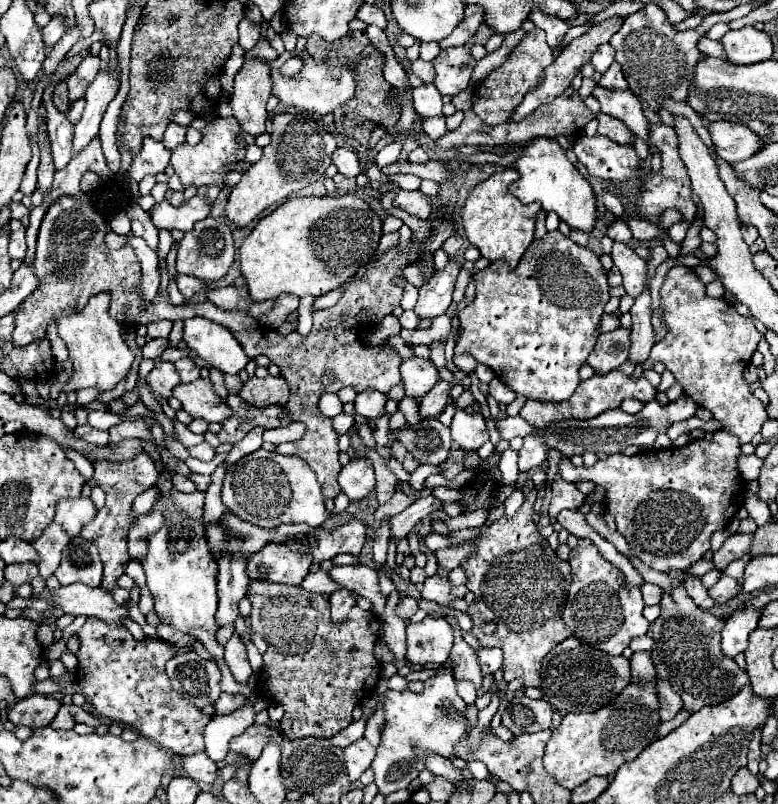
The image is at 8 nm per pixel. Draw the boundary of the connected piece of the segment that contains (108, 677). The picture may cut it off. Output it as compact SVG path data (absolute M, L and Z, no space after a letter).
M88 617L78 630L78 641L78 687L102 717L122 721L182 757L204 749L202 729L212 717L174 691L164 669L174 657L174 643L150 637L137 641L125 627L114 628L95 617Z

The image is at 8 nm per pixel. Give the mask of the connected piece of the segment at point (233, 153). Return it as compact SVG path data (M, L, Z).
M216 117L208 129L204 131L202 135L202 141L198 145L188 145L188 143L182 143L178 145L176 149L172 149L172 167L174 171L178 173L178 177L182 179L184 187L188 185L218 185L218 187L224 187L224 177L228 173L226 165L228 163L238 163L242 161L244 157L244 149L246 149L246 143L238 143L236 141L236 133L240 131L240 125L234 117Z

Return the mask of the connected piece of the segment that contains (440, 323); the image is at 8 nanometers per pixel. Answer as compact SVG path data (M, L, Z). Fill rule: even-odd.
M446 315L436 317L436 319L432 321L432 325L426 327L426 329L402 329L402 331L400 331L400 337L402 337L408 345L418 345L418 343L430 345L430 343L434 343L434 341L446 343L448 335L450 335L450 319L448 319Z

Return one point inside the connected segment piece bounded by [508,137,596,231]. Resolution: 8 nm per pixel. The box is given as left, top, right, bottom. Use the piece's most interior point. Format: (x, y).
(546, 175)

